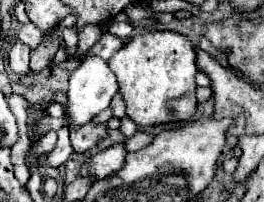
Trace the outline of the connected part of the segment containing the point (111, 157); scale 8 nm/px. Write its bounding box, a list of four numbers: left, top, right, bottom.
[81,144,127,178]

